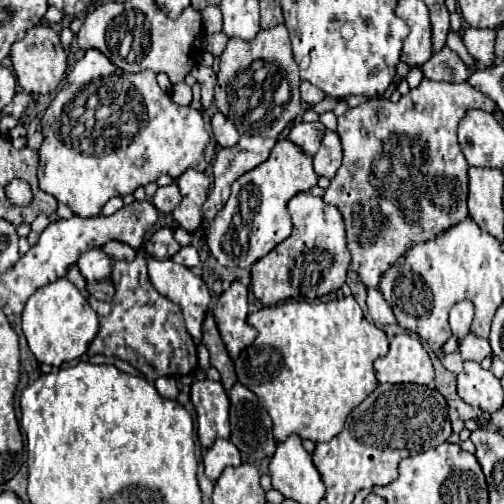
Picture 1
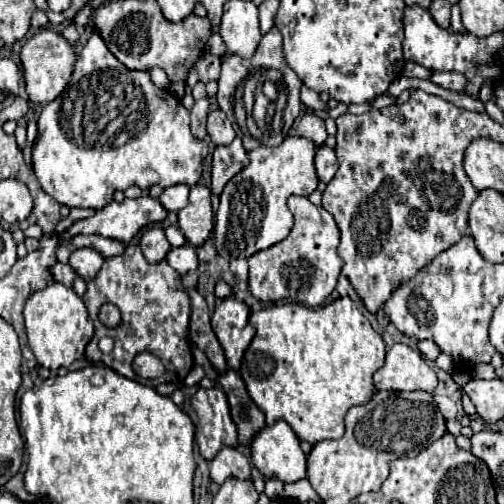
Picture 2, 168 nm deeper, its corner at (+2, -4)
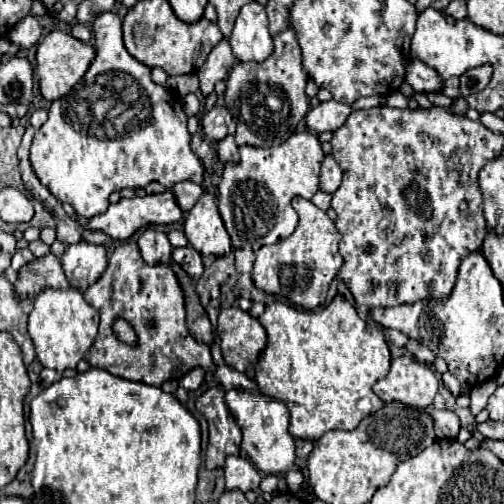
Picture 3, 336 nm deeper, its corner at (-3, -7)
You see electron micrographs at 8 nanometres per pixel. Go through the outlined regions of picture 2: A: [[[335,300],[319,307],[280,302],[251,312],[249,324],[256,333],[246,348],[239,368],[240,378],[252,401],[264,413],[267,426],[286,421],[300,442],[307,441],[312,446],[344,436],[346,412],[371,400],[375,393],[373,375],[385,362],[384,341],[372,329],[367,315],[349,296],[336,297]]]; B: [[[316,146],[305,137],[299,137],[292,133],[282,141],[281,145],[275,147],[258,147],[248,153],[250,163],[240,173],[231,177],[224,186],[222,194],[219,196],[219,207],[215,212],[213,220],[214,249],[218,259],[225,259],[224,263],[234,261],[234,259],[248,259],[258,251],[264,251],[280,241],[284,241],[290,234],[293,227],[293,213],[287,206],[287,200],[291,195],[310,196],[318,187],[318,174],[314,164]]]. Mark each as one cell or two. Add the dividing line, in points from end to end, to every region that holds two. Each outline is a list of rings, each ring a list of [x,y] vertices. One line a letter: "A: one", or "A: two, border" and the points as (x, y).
A: one
B: one

